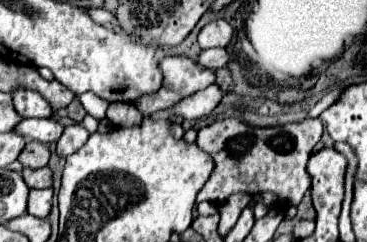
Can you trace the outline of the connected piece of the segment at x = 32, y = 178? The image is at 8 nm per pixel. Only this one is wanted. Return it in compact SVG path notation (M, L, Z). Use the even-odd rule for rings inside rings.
M49 167L43 169L23 169L23 179L31 189L47 189L53 185L53 173Z

